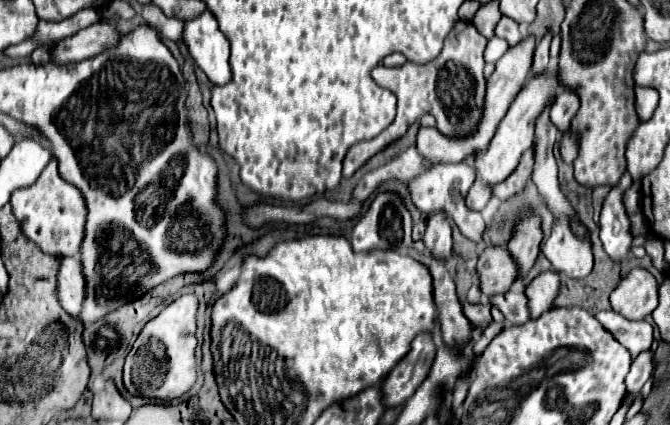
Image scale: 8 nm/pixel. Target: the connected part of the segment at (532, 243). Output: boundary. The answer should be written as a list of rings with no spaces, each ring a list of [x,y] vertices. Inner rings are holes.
[[[525,216],[517,228],[515,228],[515,234],[507,246],[513,262],[517,264],[517,272],[519,272],[519,278],[523,278],[531,266],[535,264],[537,260],[537,254],[539,254],[539,246],[541,246],[541,240],[543,240],[543,232],[541,232],[541,222],[537,216]]]

